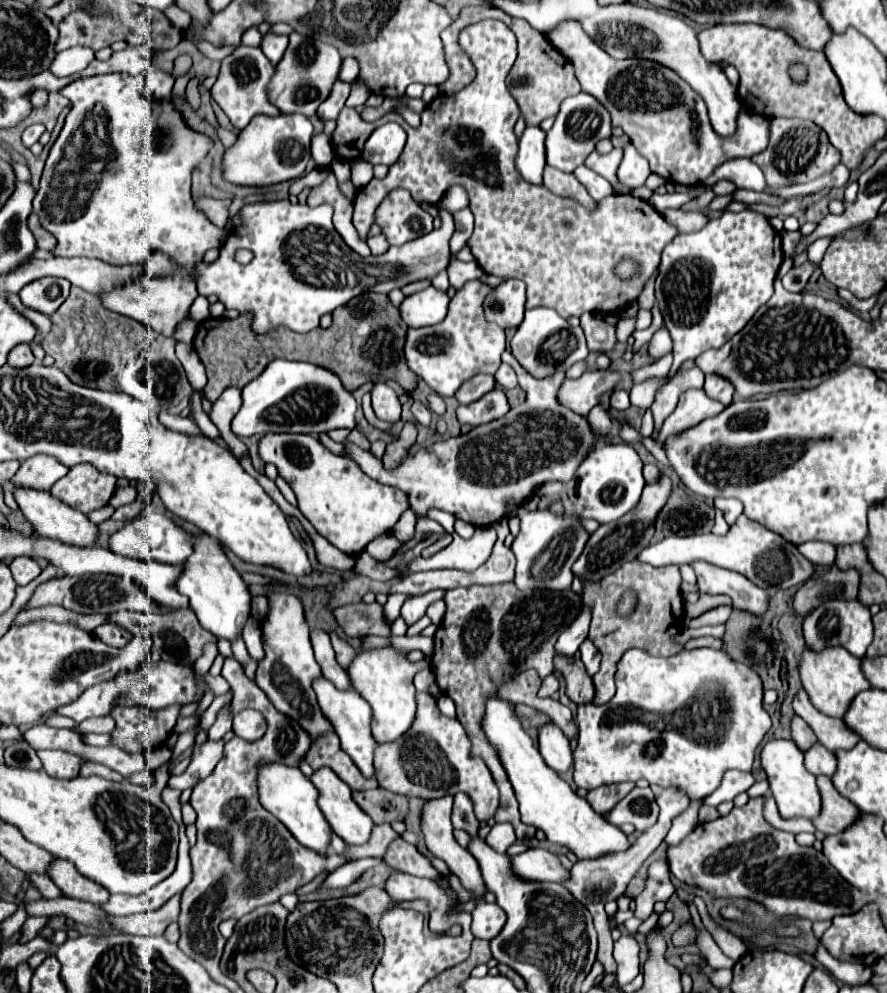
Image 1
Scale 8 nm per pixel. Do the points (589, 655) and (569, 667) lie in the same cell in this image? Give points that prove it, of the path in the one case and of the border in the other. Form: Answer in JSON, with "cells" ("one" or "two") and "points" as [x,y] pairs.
{"cells":"two","points":[[578,654],[580,655],[581,660],[585,665],[587,674],[589,674],[589,676],[592,677]]}

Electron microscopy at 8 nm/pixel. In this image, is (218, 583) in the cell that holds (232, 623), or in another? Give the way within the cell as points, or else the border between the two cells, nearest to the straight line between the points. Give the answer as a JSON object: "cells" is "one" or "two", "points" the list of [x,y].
{"cells":"one","points":[[225,603]]}

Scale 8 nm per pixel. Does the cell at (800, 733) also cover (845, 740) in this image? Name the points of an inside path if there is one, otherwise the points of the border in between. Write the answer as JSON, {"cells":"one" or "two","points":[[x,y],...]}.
{"cells":"two","points":[[794,714],[797,714],[797,716],[803,718],[803,720],[811,727],[811,730],[815,733],[815,736],[817,737],[818,741]]}

